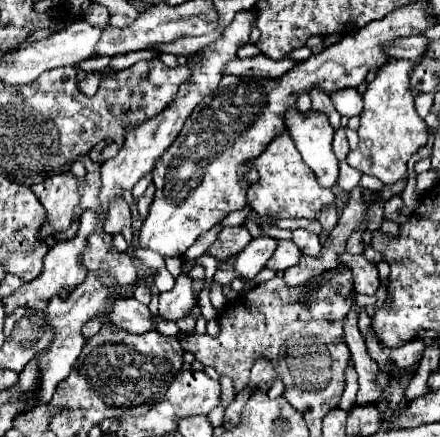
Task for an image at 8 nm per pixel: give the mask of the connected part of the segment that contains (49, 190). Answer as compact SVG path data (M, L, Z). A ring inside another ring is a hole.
M67 172L67 174L55 174L45 182L31 186L33 194L45 206L45 212L47 212L45 226L41 226L41 234L37 234L41 242L45 242L53 232L67 230L71 226L73 208L79 202L77 186L81 182L83 178L75 178Z

